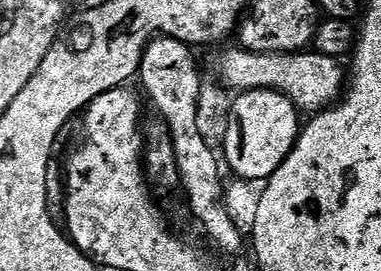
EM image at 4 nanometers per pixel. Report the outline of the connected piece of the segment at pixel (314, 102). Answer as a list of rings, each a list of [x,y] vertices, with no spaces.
[[[236,49],[227,51],[220,57],[217,75],[232,92],[276,91],[284,95],[295,106],[296,111],[318,113],[340,102],[341,92],[345,87],[345,75],[343,79],[339,63],[336,56],[322,55],[314,49],[277,53],[253,53]]]

